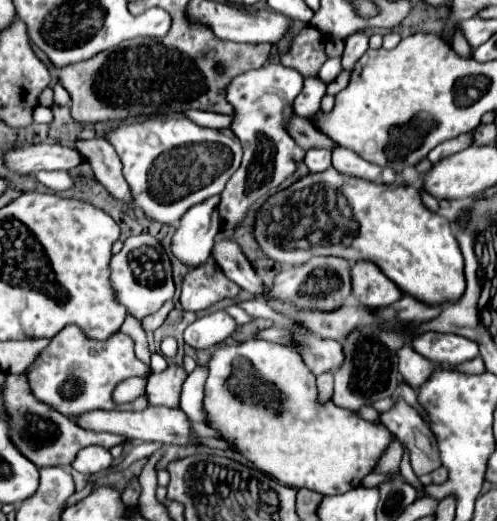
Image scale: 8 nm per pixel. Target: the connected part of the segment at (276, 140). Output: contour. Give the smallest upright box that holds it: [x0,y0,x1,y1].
[221,64,305,232]

